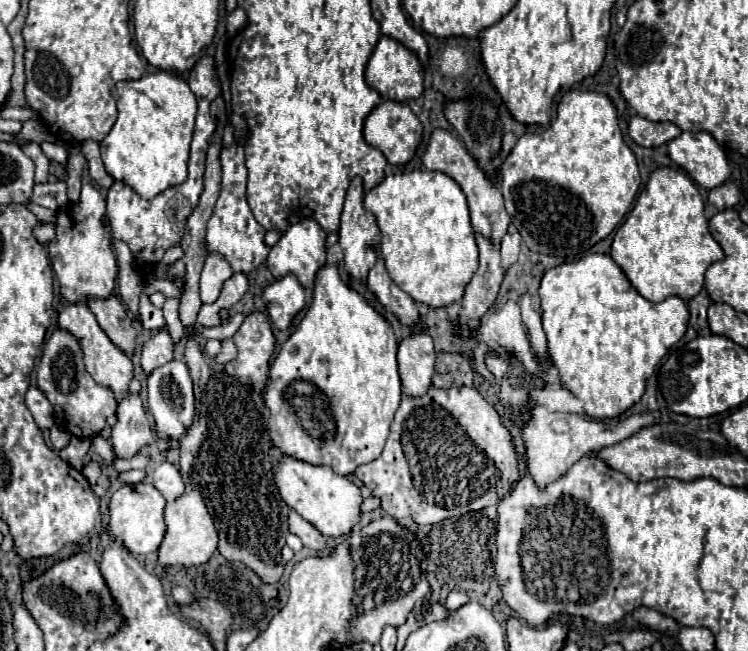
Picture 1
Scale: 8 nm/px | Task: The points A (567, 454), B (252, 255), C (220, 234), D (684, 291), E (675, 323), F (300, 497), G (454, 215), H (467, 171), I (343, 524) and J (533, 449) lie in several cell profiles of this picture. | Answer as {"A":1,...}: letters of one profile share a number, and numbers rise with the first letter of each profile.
{"A":1,"B":2,"C":2,"D":3,"E":4,"F":5,"G":6,"H":7,"I":5,"J":1}

